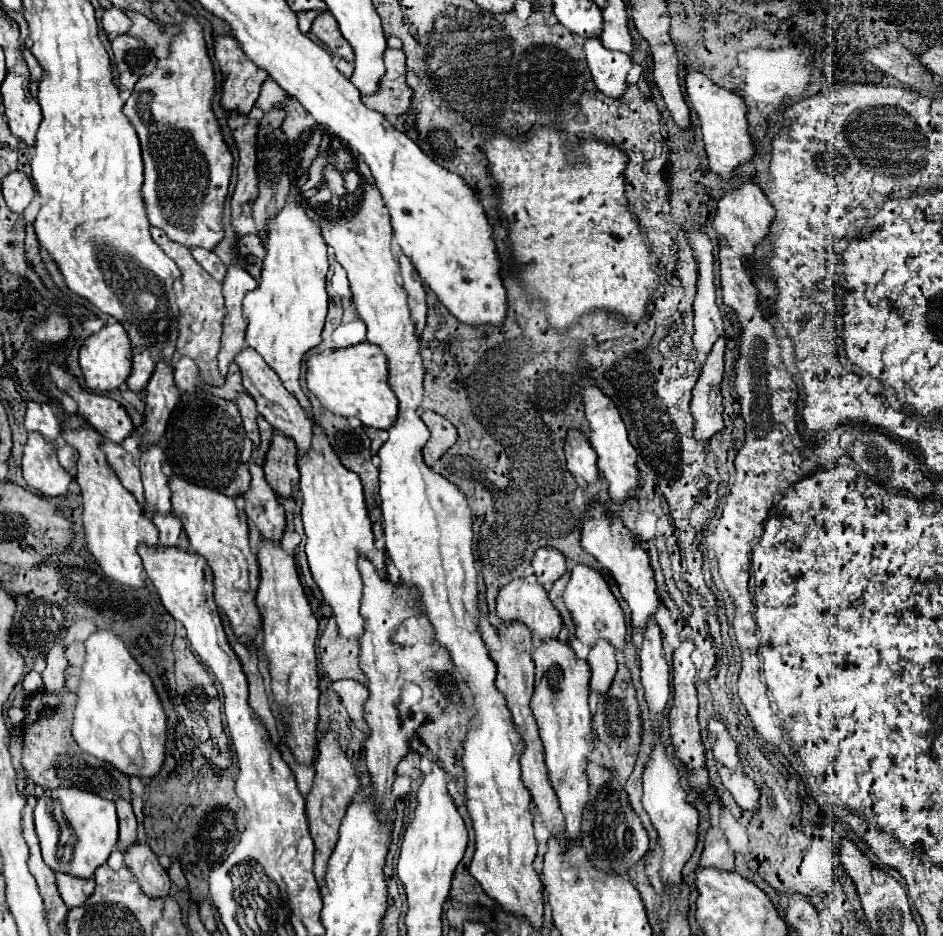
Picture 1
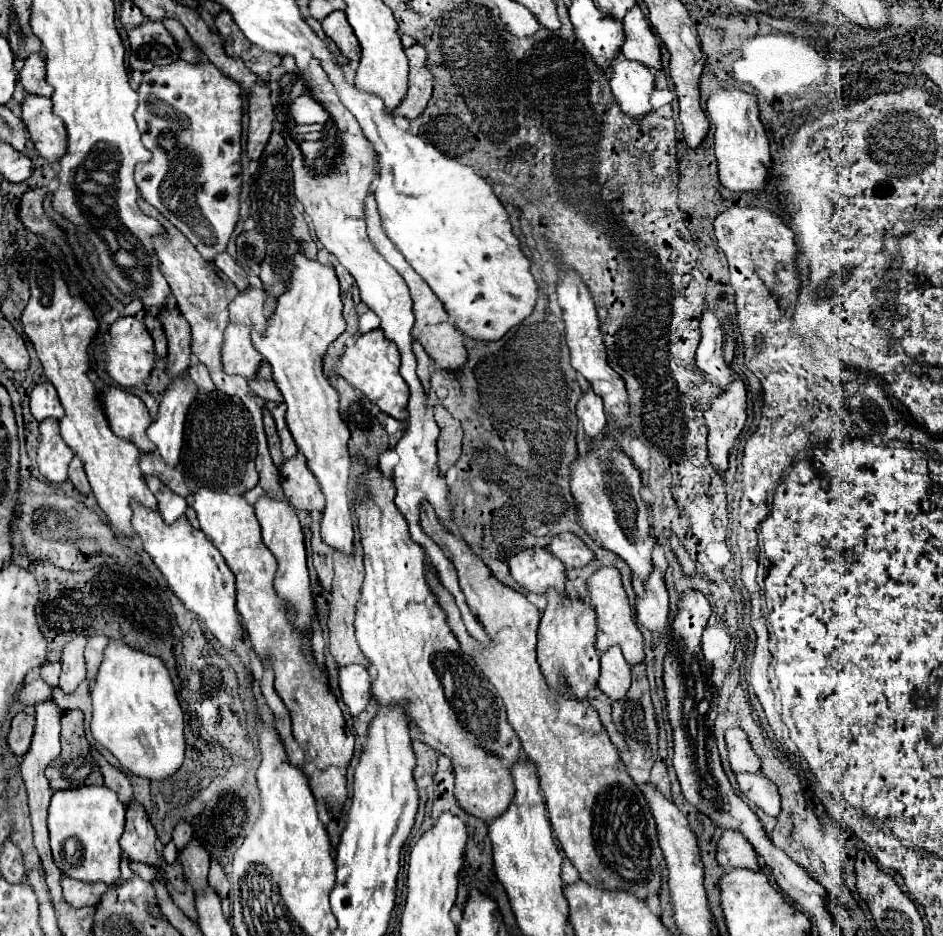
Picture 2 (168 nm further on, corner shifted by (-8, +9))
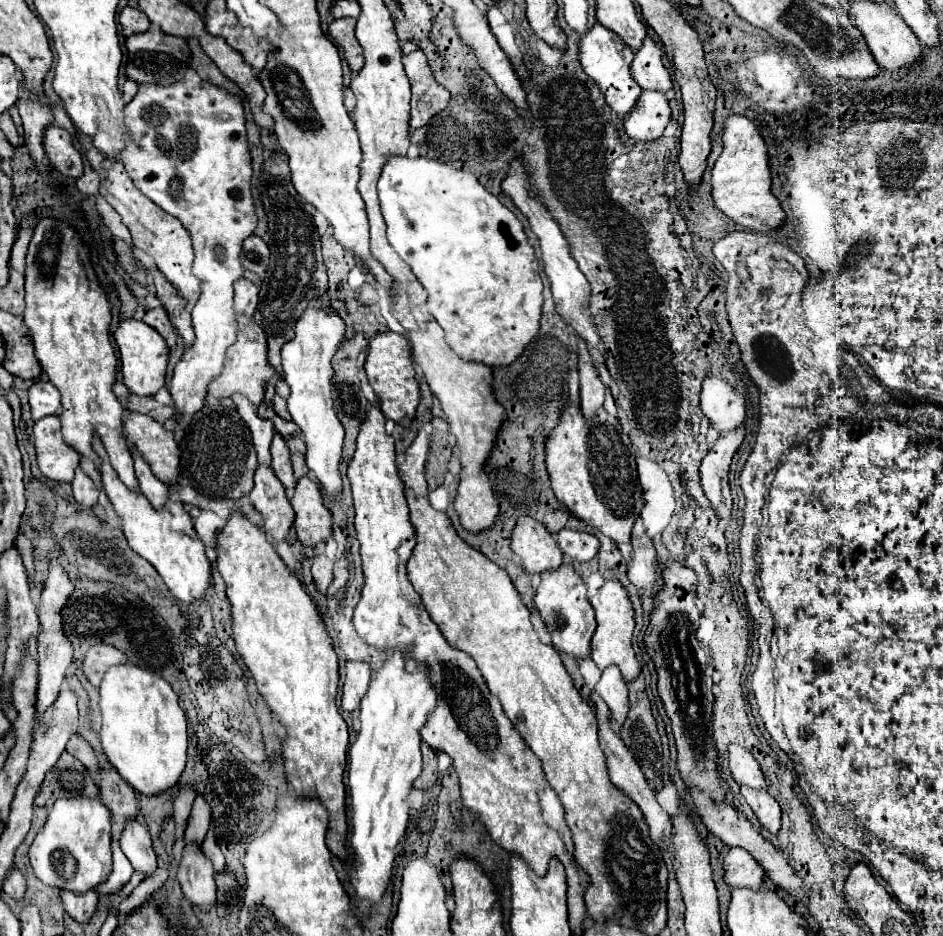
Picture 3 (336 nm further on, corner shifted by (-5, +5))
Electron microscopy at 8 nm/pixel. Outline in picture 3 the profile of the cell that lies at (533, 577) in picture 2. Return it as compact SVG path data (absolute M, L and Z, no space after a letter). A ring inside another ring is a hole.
M521 516L513 528L511 550L519 558L527 572L541 574L549 568L557 568L563 560L557 538L531 516Z

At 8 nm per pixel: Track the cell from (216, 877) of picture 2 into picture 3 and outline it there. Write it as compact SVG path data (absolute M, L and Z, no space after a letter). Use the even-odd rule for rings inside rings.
M211 822L209 832L207 832L207 836L205 836L205 840L203 840L203 846L201 846L201 848L203 848L205 856L209 856L209 860L213 862L213 868L215 868L217 872L221 872L221 870L225 868L225 856L223 856L221 848L219 848L217 832L215 832L215 822Z

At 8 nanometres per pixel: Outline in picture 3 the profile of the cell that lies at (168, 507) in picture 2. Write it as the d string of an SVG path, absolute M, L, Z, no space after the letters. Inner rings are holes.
M135 448L131 450L131 454L133 454L133 460L135 460L135 474L137 474L137 480L139 480L139 490L145 494L145 498L155 508L161 508L169 500L169 488L155 478L149 464L143 460L143 456Z

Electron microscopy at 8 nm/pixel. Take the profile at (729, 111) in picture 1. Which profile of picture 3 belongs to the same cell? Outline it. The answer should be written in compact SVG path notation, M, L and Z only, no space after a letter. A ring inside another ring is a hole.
M739 114L727 116L723 128L723 154L711 170L713 176L713 200L721 212L743 228L755 232L773 232L787 222L787 214L779 200L771 194L771 172L767 162L767 146L757 132L755 124Z

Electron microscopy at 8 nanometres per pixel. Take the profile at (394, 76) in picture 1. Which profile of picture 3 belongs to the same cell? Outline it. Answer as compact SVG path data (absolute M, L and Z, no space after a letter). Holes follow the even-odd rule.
M415 50L403 56L405 72L411 80L411 130L425 126L435 114L449 106L451 94L441 84L435 82L433 72L427 64L423 50Z

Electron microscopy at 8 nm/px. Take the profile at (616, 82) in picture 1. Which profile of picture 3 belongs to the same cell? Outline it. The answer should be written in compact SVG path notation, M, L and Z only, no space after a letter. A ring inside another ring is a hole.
M643 92L637 108L633 108L633 116L629 116L623 126L629 138L637 142L653 142L663 136L669 122L671 108L667 98L659 92Z

